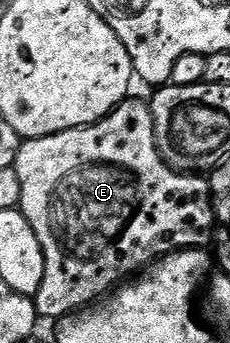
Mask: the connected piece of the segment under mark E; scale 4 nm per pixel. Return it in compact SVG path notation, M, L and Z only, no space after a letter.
M127 97L105 119L92 123L90 127L76 127L70 131L60 131L54 135L48 135L42 139L27 139L22 142L17 154L16 169L21 182L21 205L19 210L27 217L31 229L35 229L35 237L39 237L39 245L43 249L45 258L45 276L43 285L39 285L35 302L38 316L42 320L56 321L64 315L72 315L90 305L96 304L102 297L108 296L118 285L124 284L130 277L144 272L146 268L164 259L166 255L172 255L175 251L187 251L190 249L205 249L214 242L213 223L213 193L208 178L197 173L176 171L175 168L165 164L157 151L155 141L155 129L153 128L153 115L149 112L149 103Z

